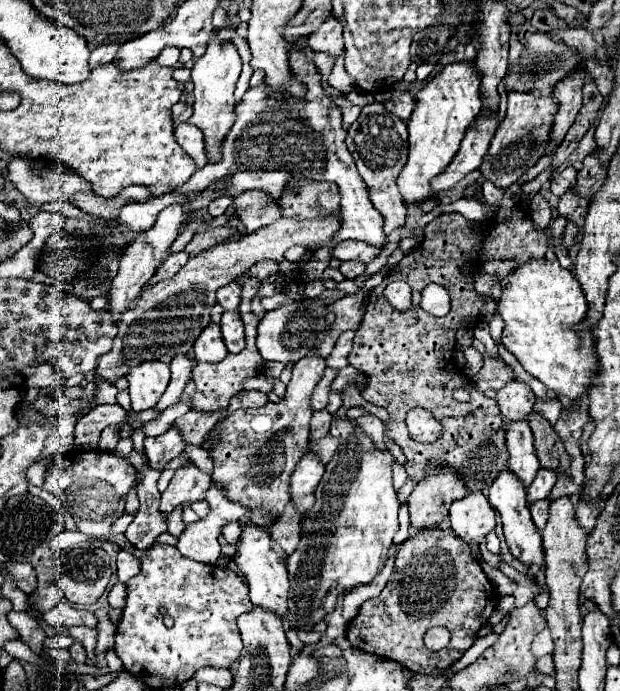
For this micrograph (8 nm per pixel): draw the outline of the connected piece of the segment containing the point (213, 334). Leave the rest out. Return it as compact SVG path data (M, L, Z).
M209 323L201 331L199 339L193 343L193 353L197 361L205 363L217 363L227 355L227 347L221 337L221 327L217 323Z

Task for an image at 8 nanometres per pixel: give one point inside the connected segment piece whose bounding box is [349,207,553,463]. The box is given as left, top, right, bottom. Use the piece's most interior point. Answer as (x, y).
(404, 356)

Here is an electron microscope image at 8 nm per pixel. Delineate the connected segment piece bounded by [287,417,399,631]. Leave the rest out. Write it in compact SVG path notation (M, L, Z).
M349 417L333 419L331 435L339 439L339 449L333 455L333 459L327 463L327 473L323 481L317 485L315 491L317 503L309 513L309 521L303 525L301 541L295 553L287 559L287 571L291 581L287 623L293 629L301 627L311 631L313 625L319 623L335 607L335 599L341 591L349 591L359 583L373 581L373 577L383 569L387 549L393 543L393 535L399 529L397 523L399 501L391 481L395 457L387 449L377 449L371 437Z

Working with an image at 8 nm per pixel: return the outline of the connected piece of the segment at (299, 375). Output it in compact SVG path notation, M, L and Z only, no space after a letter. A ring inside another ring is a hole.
M307 355L293 367L285 397L277 403L269 401L257 409L237 409L219 423L219 439L209 449L213 457L213 483L217 483L227 499L233 499L245 509L275 511L283 515L289 503L291 473L307 449L311 421L311 393L323 377L325 361L319 355Z

